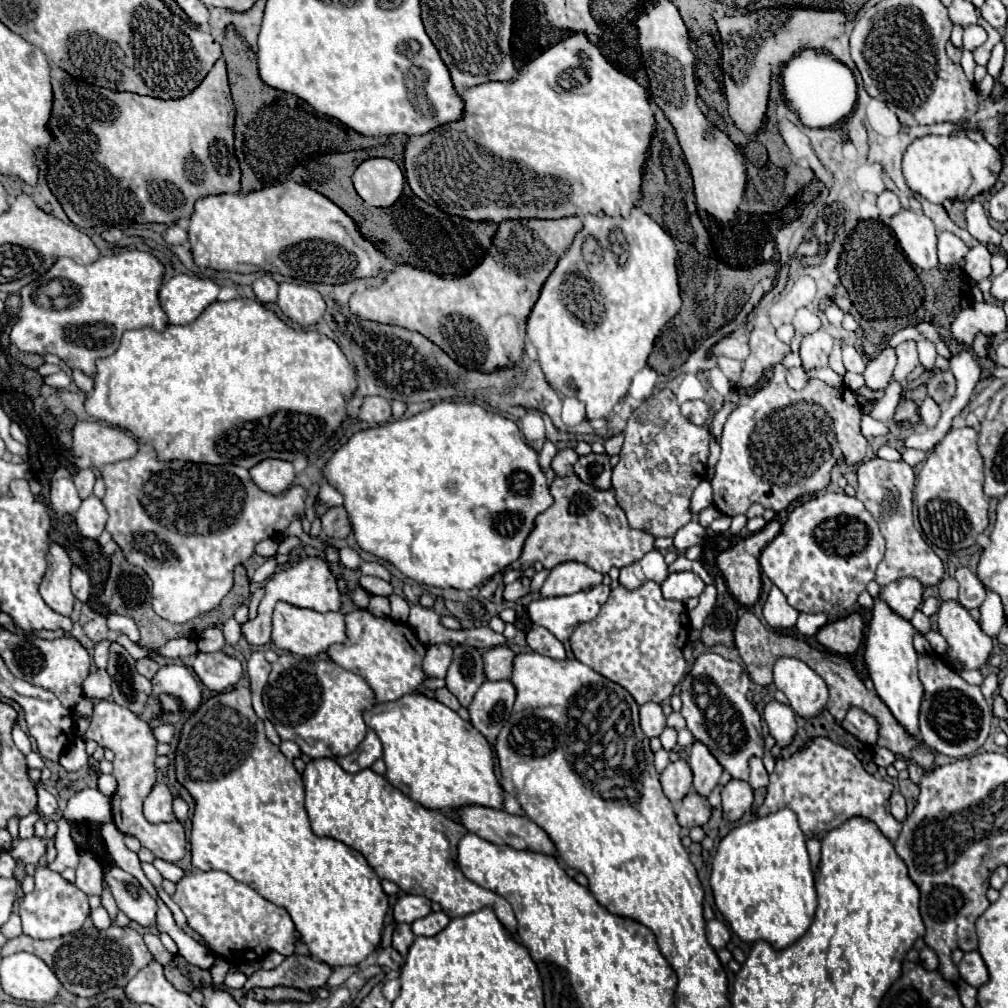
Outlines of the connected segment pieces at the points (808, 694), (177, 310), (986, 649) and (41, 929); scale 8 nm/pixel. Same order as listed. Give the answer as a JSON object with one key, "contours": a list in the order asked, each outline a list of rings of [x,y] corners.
{"contours":[[[[779,658],[773,668],[773,682],[785,692],[795,714],[803,718],[817,716],[827,704],[827,686],[823,678],[797,658]]],[[[177,274],[173,276],[171,280],[167,280],[161,290],[159,290],[159,300],[161,300],[161,306],[165,310],[165,314],[169,316],[169,324],[191,324],[195,322],[201,312],[213,304],[219,296],[219,286],[209,280],[209,278],[197,278],[197,276],[187,276],[187,274]]],[[[945,600],[937,612],[937,626],[951,648],[951,664],[955,670],[979,668],[989,656],[993,642],[979,628],[979,622],[957,600]]],[[[47,866],[35,870],[35,890],[21,898],[19,916],[23,922],[23,934],[31,938],[59,938],[79,930],[89,916],[87,894],[79,892],[77,886],[61,878],[61,874],[51,872]]]]}

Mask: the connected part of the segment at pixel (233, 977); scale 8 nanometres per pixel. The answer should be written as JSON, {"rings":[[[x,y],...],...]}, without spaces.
{"rings":[[[241,972],[227,974],[227,978],[225,978],[225,986],[227,986],[229,990],[239,990],[239,988],[243,988],[245,980],[247,980],[247,976],[245,976],[245,974],[241,974]]]}

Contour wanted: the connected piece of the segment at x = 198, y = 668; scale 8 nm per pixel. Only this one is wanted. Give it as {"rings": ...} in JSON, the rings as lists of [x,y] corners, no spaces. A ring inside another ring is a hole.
{"rings":[[[201,652],[201,654],[197,654],[193,672],[205,688],[223,692],[241,680],[243,666],[237,658],[233,658],[225,652],[211,652],[211,654]]]}

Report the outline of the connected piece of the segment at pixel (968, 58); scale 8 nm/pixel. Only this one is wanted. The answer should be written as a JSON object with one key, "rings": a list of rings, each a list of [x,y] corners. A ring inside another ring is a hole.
{"rings":[[[963,49],[960,64],[968,80],[974,83],[974,71],[977,64],[974,61],[973,54],[971,51]]]}

